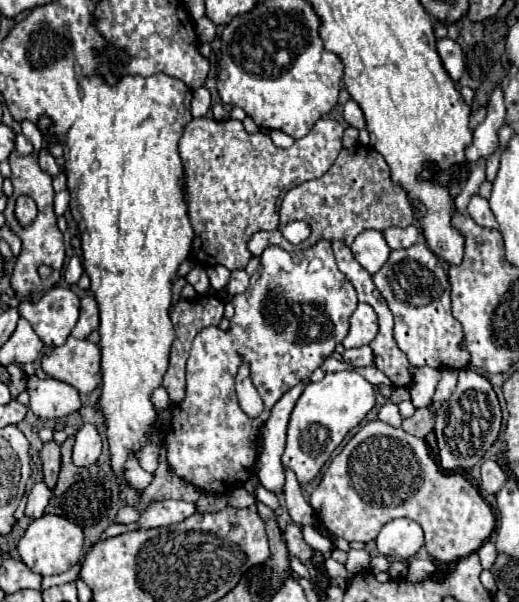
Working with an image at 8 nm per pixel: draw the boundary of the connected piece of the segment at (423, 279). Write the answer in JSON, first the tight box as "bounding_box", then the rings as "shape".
{"bounding_box":[373,237,469,369],"shape":[[[423,237],[409,249],[395,249],[391,251],[387,263],[373,275],[375,287],[385,297],[393,317],[395,317],[395,343],[399,349],[407,355],[409,363],[413,367],[453,367],[453,369],[465,369],[469,365],[469,351],[463,349],[463,329],[459,327],[459,321],[451,315],[451,283],[447,279],[447,267],[441,263],[425,245]]]}

